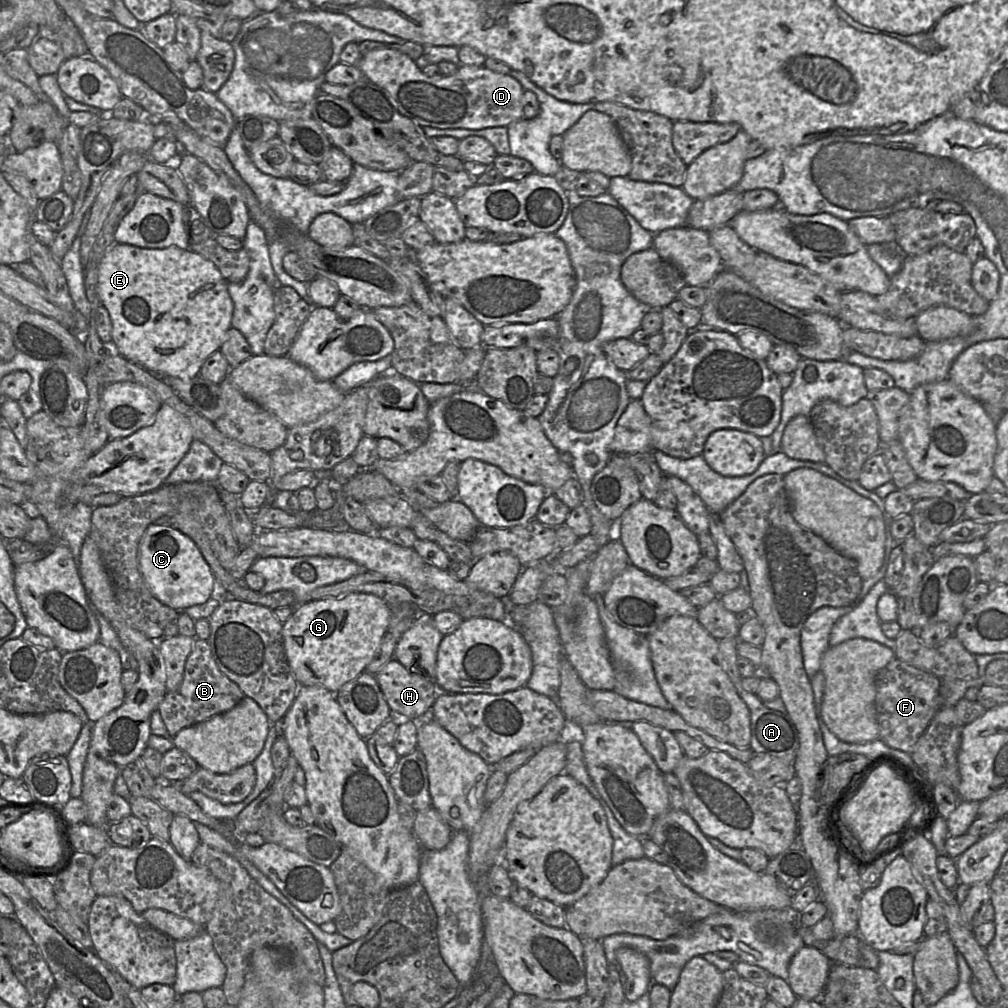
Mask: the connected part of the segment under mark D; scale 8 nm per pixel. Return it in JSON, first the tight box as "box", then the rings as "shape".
{"box":[356,48,524,130],"shape":[[[391,48],[372,50],[356,65],[364,77],[389,94],[399,113],[422,128],[479,130],[507,127],[524,117],[524,88],[510,74],[498,73],[484,66],[460,65],[453,75],[429,77],[408,55]]]}

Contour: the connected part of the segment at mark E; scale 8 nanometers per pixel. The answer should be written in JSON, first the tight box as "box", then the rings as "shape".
{"box":[98,243,234,379],"shape":[[[114,243],[99,265],[98,293],[111,316],[115,351],[155,375],[181,379],[200,375],[204,362],[220,350],[232,327],[234,303],[228,291],[228,281],[213,262],[191,249],[177,246],[141,248]]]}

